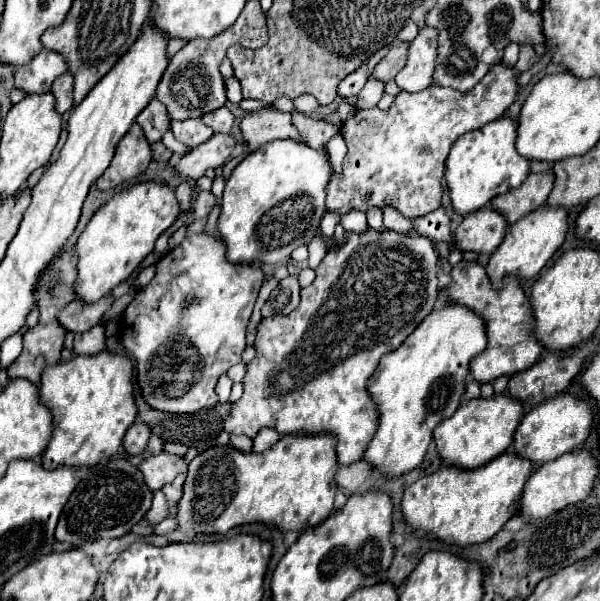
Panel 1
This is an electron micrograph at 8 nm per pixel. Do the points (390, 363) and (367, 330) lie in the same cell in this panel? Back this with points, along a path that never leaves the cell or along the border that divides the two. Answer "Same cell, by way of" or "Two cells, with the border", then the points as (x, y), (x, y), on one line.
Two cells, with the border (371, 441), (378, 426), (378, 412), (375, 403), (367, 392), (367, 382), (375, 373), (381, 358), (385, 354), (399, 348), (432, 311)

